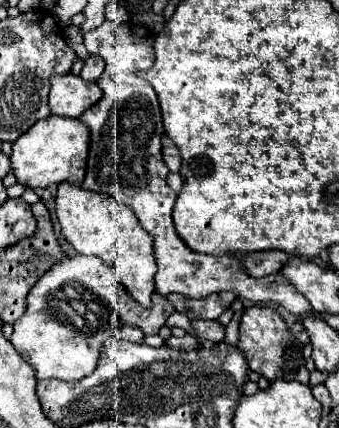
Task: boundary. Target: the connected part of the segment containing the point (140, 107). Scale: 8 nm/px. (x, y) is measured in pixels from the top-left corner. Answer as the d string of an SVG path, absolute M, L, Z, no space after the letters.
M107 19L103 21L103 25L85 33L87 51L91 55L99 55L105 59L105 71L97 81L97 85L103 89L103 99L99 99L99 103L89 107L81 115L83 123L91 129L87 175L81 187L99 193L105 191L113 195L117 201L131 207L141 227L153 235L155 261L159 267L155 275L155 289L161 295L181 293L191 299L201 299L211 293L233 291L237 297L249 299L257 305L273 301L295 315L313 313L307 299L299 291L295 291L293 283L283 279L281 273L273 273L263 279L249 277L241 269L239 257L235 255L209 257L203 253L195 253L175 233L171 211L177 195L165 183L169 169L161 157L161 135L163 135L161 109L151 85L137 75L141 69L149 69L155 61L153 39L155 35L143 25L137 23L115 25Z

